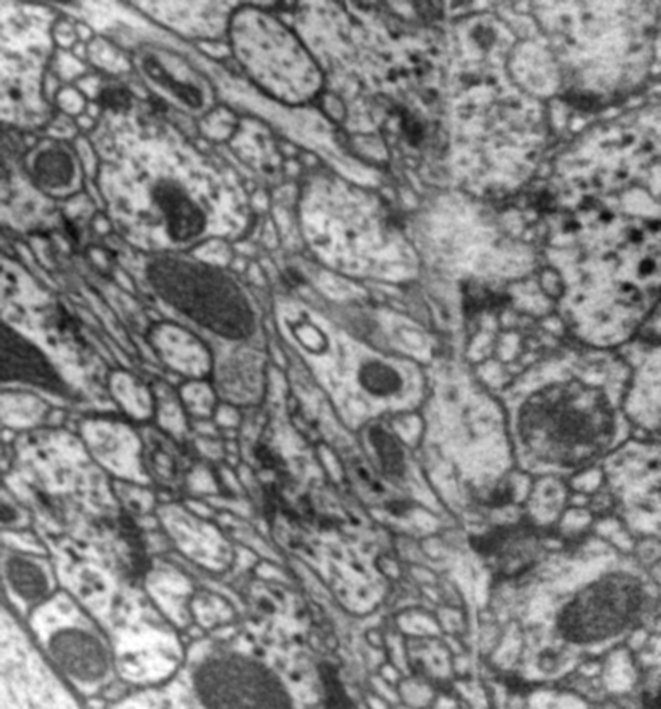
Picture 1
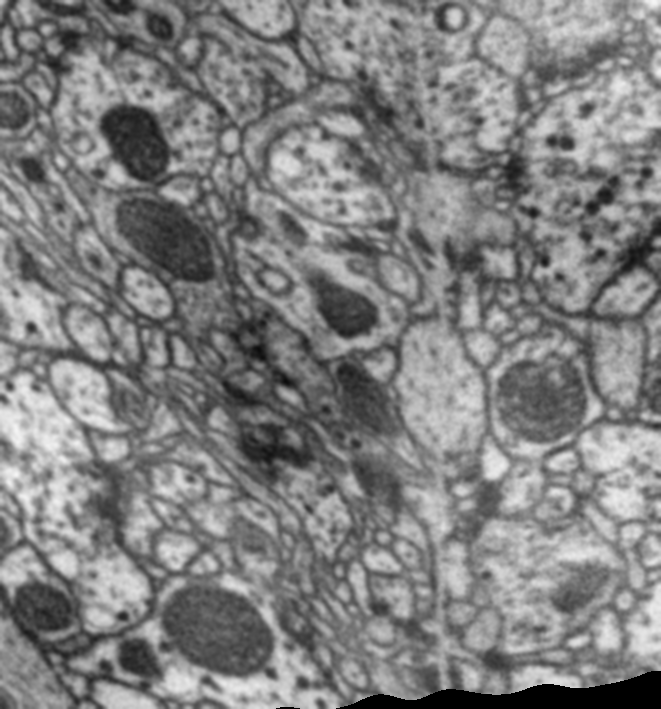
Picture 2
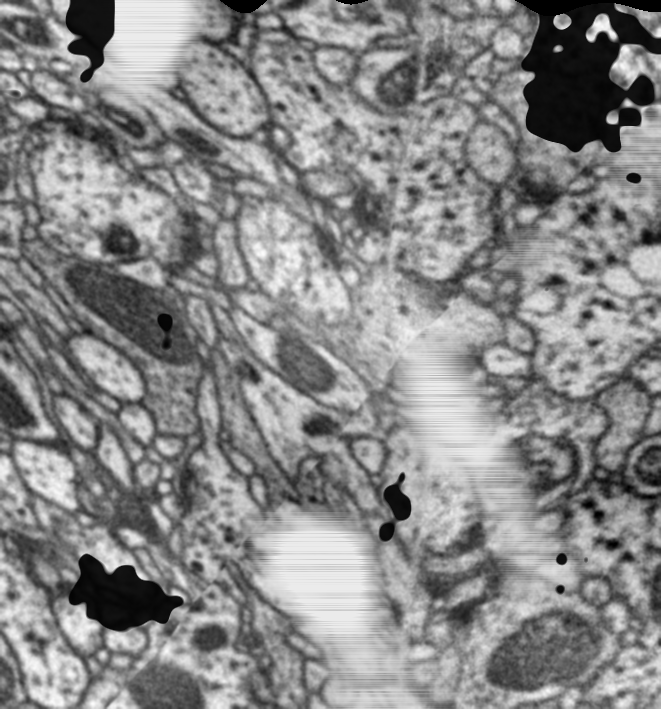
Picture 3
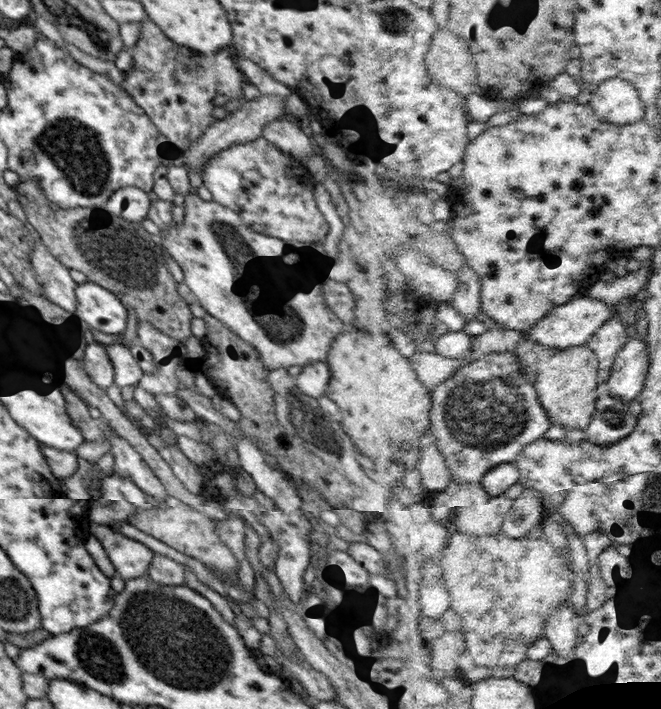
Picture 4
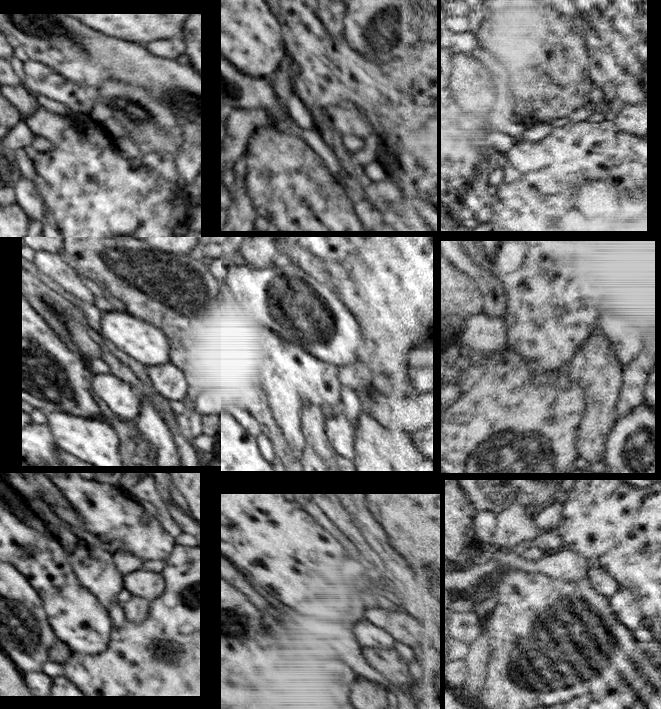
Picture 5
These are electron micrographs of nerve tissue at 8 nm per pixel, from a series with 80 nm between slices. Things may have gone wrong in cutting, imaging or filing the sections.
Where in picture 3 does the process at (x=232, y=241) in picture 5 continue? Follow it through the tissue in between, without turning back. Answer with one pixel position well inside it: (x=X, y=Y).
(x=233, y=273)

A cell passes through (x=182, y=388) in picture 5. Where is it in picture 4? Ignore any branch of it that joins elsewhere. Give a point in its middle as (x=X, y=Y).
(x=97, y=362)

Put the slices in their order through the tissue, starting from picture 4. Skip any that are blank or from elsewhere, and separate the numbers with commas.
4, 2, 1, 3, 5

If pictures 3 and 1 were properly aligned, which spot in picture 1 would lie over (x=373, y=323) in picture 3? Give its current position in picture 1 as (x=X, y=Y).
(x=433, y=242)

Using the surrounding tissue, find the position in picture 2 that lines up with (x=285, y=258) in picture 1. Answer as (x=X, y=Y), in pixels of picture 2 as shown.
(x=251, y=201)

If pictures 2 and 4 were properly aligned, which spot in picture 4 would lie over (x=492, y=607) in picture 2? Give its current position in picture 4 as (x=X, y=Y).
(x=461, y=619)

